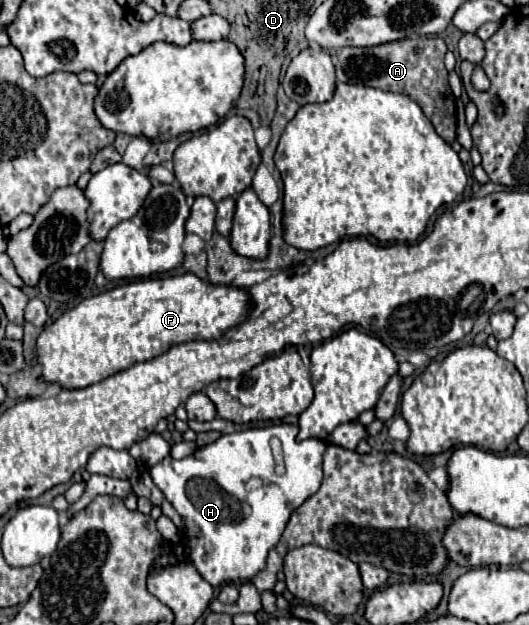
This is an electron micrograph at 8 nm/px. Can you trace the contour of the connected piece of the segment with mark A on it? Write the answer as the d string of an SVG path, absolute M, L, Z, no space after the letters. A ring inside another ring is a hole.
M415 36L401 38L395 42L387 42L373 48L347 46L337 54L337 80L347 84L363 84L371 88L379 88L383 92L399 92L407 94L413 102L419 102L425 116L433 122L435 132L451 144L455 140L455 98L447 82L447 70L443 64L447 46L441 38Z

